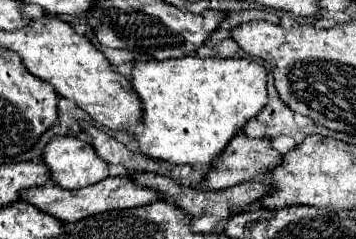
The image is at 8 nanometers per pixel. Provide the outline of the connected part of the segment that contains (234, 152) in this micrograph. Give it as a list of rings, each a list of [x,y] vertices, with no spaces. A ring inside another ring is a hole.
[[[237,133],[225,147],[225,151],[219,155],[219,159],[213,163],[213,169],[205,177],[205,185],[209,189],[229,189],[233,185],[253,181],[255,177],[265,177],[281,163],[281,159],[283,155],[271,147],[271,141],[267,137],[251,139],[245,133]]]

